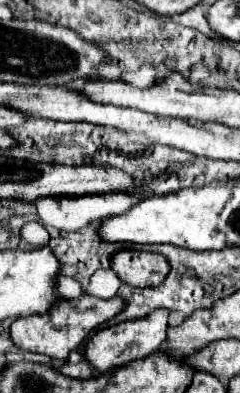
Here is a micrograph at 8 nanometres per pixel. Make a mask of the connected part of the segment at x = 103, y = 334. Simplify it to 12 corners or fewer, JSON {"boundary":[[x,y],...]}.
{"boundary":[[167,310],[99,330],[85,360],[99,372],[157,352]]}

